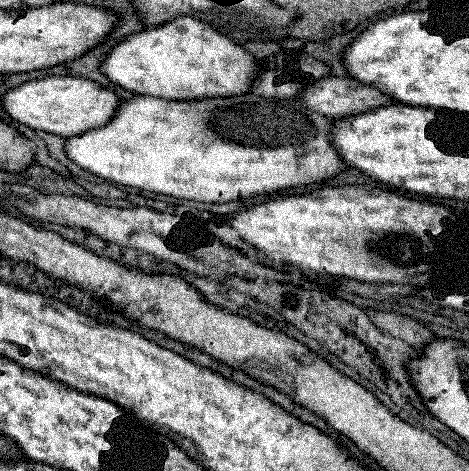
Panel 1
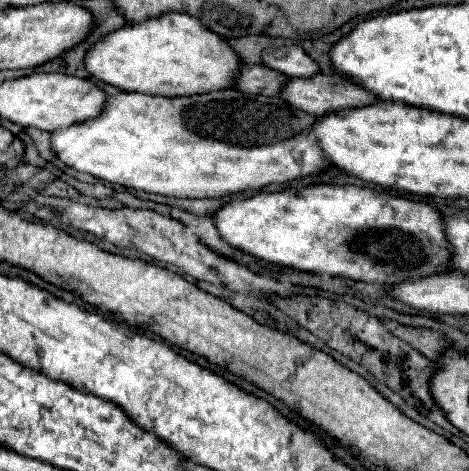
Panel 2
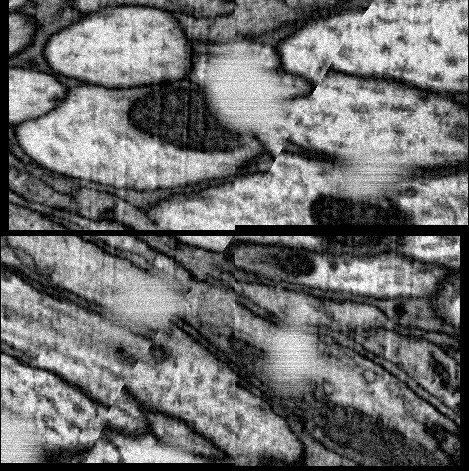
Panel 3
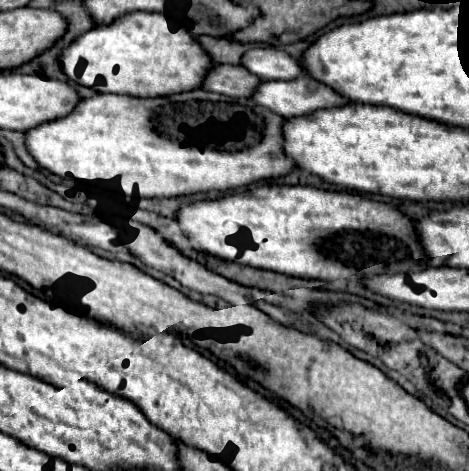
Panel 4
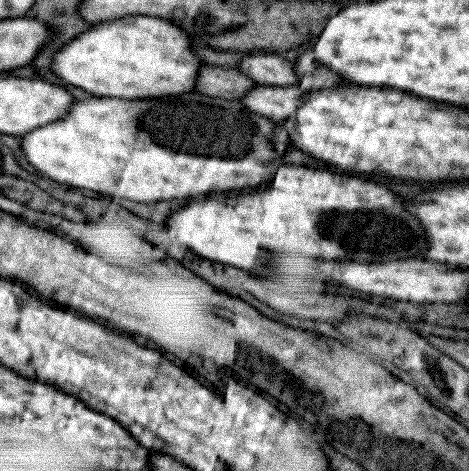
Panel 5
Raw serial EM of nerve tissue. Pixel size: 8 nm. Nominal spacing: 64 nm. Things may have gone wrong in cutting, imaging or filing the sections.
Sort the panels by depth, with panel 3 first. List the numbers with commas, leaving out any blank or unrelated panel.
3, 5, 4, 2, 1

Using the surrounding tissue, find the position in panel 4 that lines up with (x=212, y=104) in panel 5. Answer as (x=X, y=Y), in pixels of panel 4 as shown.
(x=204, y=97)

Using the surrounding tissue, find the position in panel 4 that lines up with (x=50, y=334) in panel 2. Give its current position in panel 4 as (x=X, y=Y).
(x=38, y=339)

